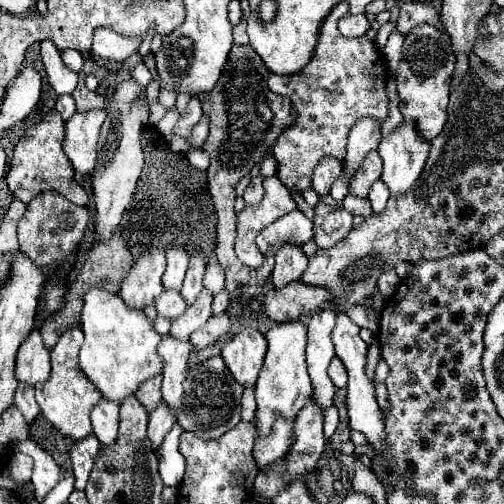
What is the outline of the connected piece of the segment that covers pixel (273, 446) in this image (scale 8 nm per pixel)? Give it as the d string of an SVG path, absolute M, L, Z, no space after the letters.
M277 419L273 425L273 433L269 437L255 437L253 457L257 467L263 469L277 459L285 457L285 453L293 445L293 421L291 419Z

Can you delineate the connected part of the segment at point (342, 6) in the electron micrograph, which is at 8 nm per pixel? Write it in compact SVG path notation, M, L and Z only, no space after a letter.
M341 1L325 19L315 47L313 59L303 71L279 77L269 75L267 85L273 93L289 97L297 111L297 119L287 131L283 131L273 145L273 155L277 153L277 177L291 189L305 191L311 187L313 169L323 157L335 157L343 161L347 135L351 127L361 117L373 117L385 121L389 117L389 97L387 97L387 63L375 41L367 37L347 39L339 33L337 21L349 13L349 3Z

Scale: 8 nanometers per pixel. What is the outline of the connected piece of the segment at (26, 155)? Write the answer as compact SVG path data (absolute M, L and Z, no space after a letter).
M51 111L41 123L27 127L25 135L17 143L15 153L13 153L13 161L11 161L11 167L7 173L7 185L9 185L11 193L17 199L21 199L25 205L29 205L31 199L43 191L57 191L67 201L73 201L75 205L87 205L87 201L89 201L87 193L75 181L73 165L69 163L67 155L63 153L63 139L65 139L63 119L57 111Z

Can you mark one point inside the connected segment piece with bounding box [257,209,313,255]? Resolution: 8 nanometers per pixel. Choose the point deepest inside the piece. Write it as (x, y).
(295, 228)

